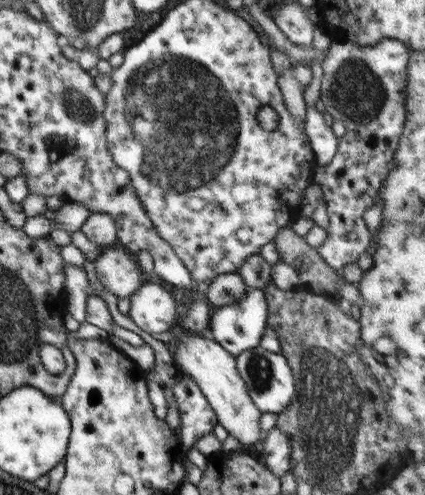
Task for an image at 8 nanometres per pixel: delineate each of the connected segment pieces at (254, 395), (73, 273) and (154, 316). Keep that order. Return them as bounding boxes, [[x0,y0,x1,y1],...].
[[235,345,295,414],[64,264,91,322],[129,283,176,334]]

